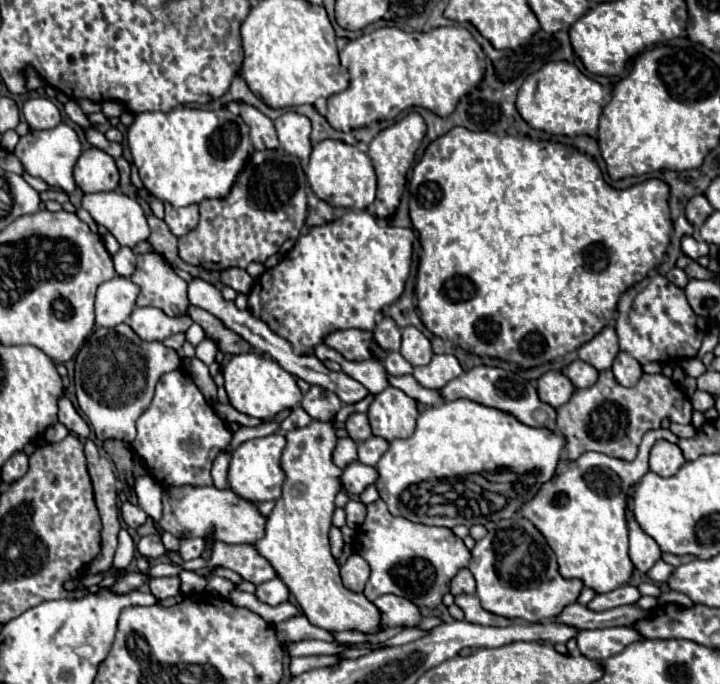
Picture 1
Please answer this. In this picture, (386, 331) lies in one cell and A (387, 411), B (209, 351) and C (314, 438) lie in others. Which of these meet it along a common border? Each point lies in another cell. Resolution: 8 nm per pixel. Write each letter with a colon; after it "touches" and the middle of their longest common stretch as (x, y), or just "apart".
A: apart
B: apart
C: apart

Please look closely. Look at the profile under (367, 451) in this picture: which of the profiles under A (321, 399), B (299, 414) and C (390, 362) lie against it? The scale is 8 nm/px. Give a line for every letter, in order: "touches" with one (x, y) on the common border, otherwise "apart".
A: apart
B: apart
C: apart

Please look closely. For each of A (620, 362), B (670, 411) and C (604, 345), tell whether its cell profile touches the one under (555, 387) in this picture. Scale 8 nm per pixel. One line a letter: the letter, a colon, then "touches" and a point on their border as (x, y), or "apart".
A: apart
B: touches (568, 400)
C: apart

